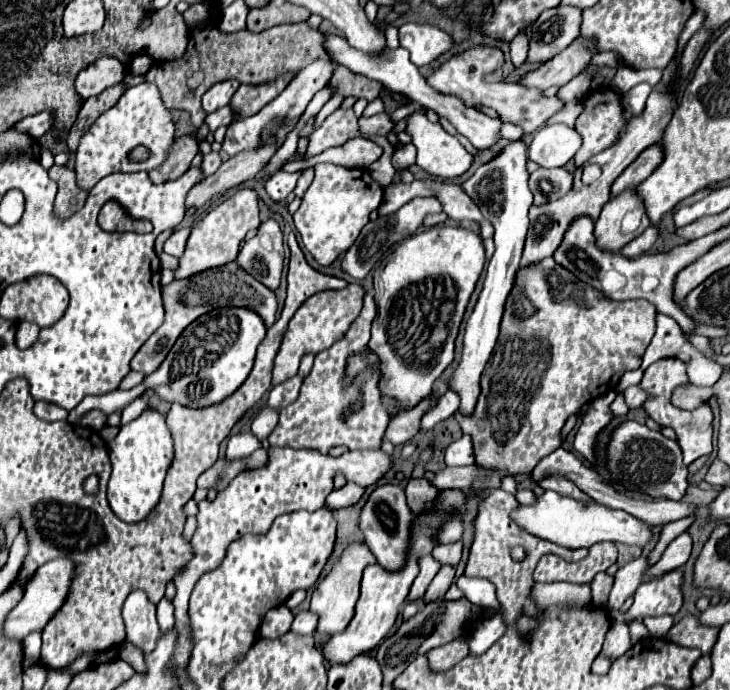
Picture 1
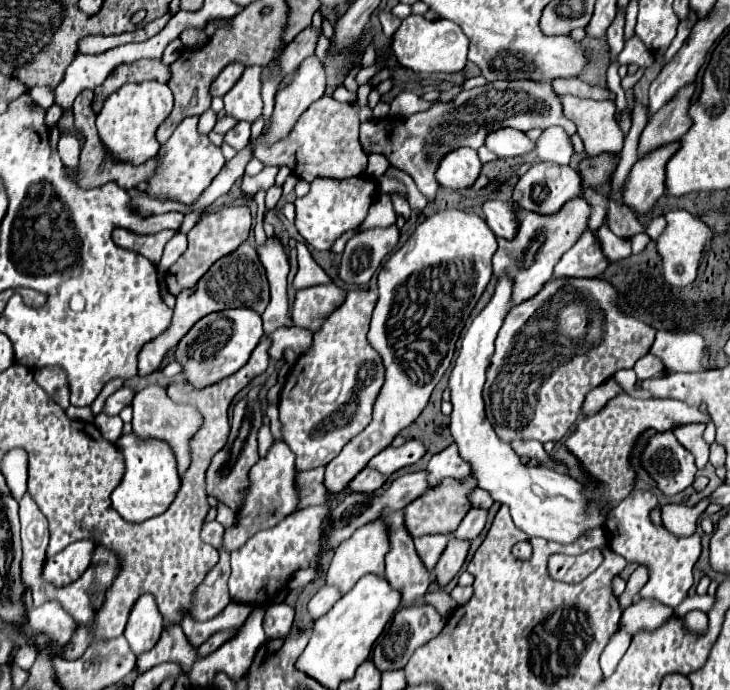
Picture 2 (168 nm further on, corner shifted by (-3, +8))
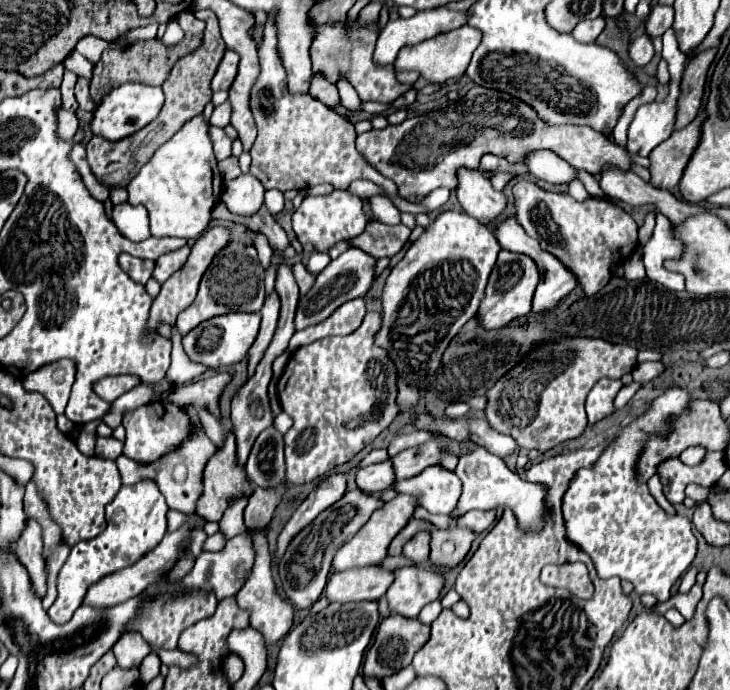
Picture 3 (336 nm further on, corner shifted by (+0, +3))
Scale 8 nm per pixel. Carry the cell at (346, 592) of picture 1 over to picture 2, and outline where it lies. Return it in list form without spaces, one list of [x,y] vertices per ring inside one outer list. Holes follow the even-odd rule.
[[[377,519],[373,523],[367,523],[363,525],[361,529],[357,529],[351,539],[343,541],[335,555],[333,555],[333,561],[327,569],[327,575],[325,575],[325,581],[327,585],[335,585],[341,589],[341,593],[349,593],[353,589],[353,585],[369,575],[369,573],[375,573],[375,575],[383,575],[383,567],[385,567],[385,555],[389,553],[391,549],[391,543],[389,543],[389,537],[387,537],[387,525],[383,525],[383,519]]]

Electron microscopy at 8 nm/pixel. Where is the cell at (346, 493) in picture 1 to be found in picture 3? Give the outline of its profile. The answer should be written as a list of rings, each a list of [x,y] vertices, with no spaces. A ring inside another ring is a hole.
[[[388,460],[382,464],[358,468],[358,474],[356,474],[358,488],[368,494],[384,492],[386,488],[392,486],[392,482],[394,482],[394,474],[392,474],[392,466],[388,466]]]

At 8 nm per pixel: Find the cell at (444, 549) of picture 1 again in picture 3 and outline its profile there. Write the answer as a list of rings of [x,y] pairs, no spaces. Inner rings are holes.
[[[470,510],[464,516],[460,516],[460,520],[458,520],[456,526],[468,528],[474,534],[482,534],[484,530],[490,528],[490,524],[494,522],[494,518],[496,518],[496,512],[490,512],[490,510],[488,512],[486,510]]]

